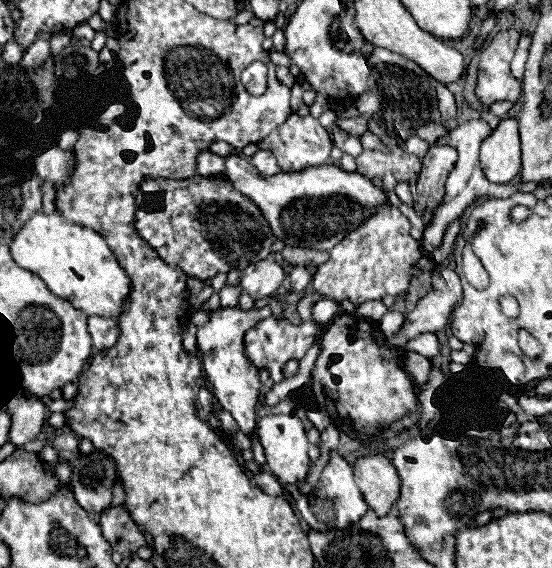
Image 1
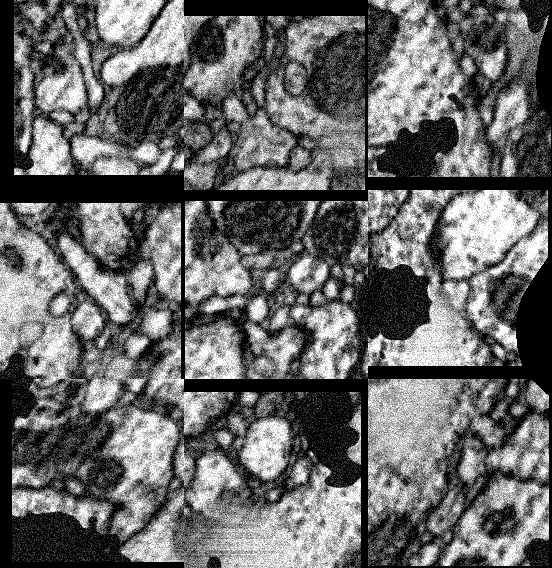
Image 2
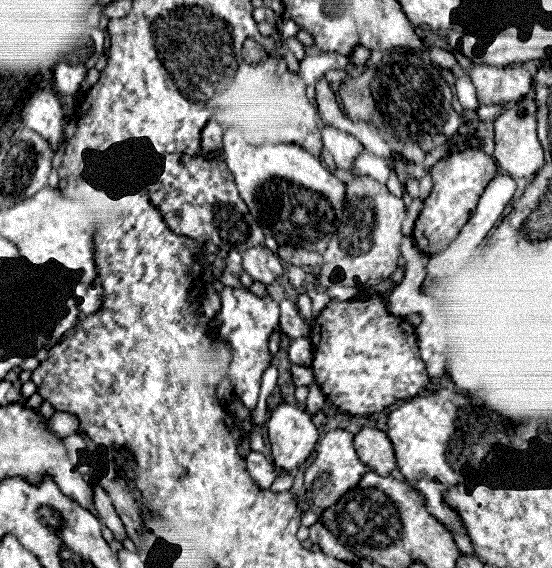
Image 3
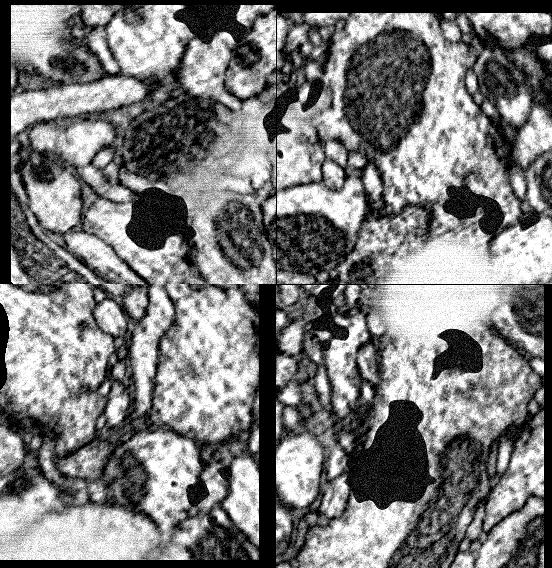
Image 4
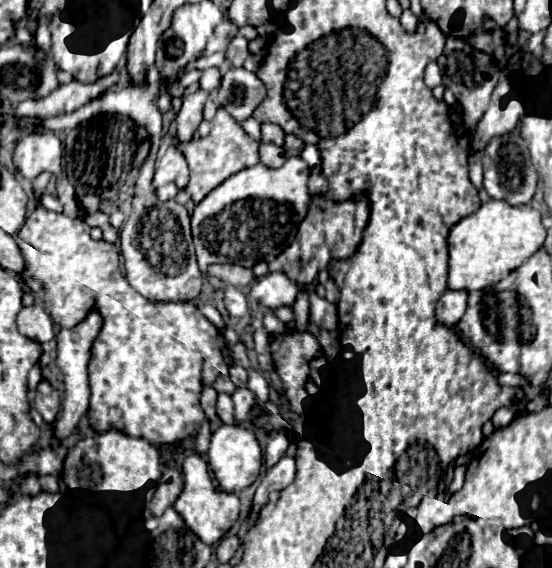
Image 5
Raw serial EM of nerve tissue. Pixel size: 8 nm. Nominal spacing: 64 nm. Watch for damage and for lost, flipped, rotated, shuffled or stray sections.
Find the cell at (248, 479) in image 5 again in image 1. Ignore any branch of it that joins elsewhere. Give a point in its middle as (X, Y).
(284, 441)

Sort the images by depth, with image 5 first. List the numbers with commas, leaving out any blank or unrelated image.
5, 4, 3, 2, 1

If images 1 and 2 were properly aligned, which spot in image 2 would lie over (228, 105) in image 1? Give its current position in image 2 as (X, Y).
(323, 99)

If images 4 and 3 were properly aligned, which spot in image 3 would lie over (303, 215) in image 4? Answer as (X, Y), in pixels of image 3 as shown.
(285, 179)

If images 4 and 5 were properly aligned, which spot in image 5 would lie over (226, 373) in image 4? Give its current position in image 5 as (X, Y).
(169, 373)

